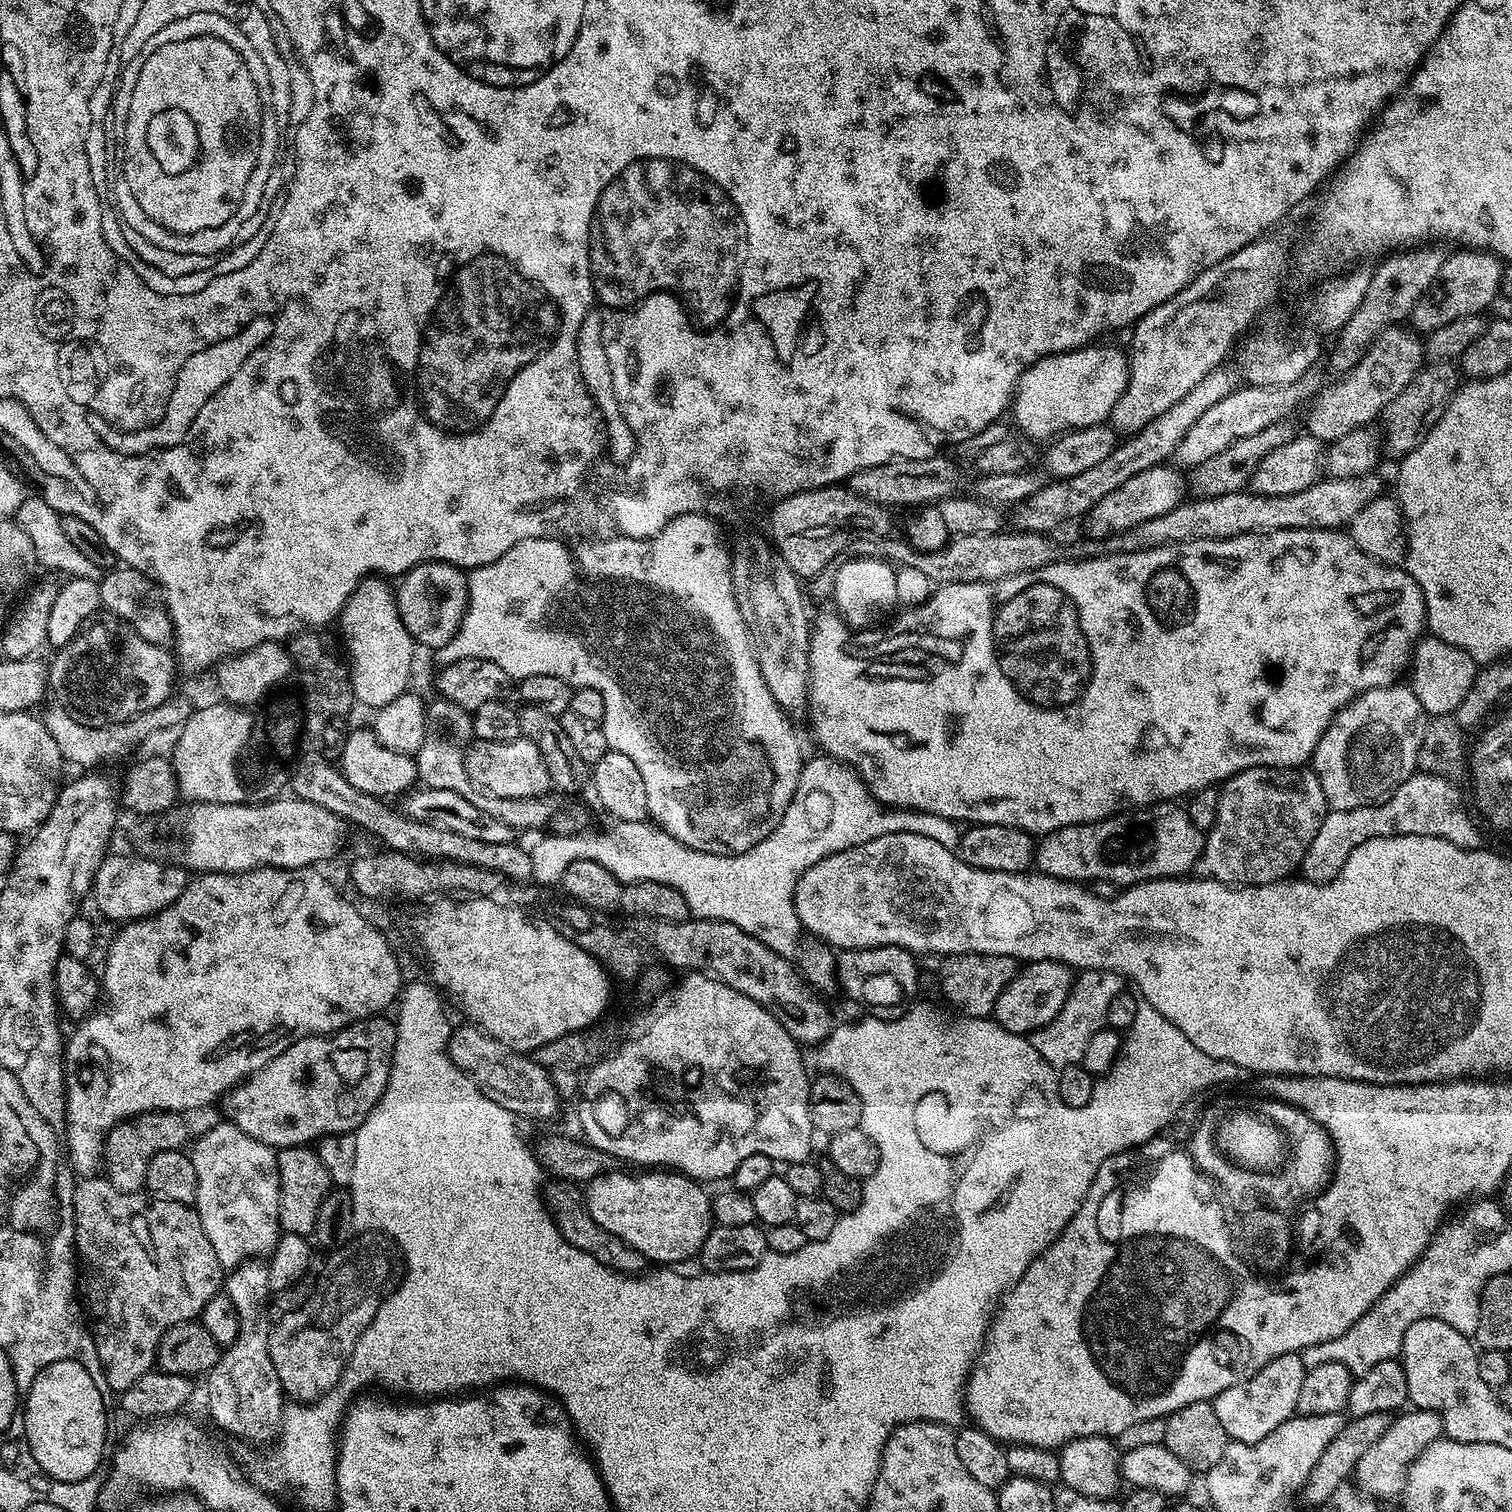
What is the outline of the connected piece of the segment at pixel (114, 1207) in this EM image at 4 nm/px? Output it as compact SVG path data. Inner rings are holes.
M92 1174L75 1185L72 1189L72 1205L76 1219L76 1254L78 1257L78 1280L82 1285L82 1300L86 1305L86 1316L90 1321L92 1341L98 1350L98 1362L102 1366L102 1374L106 1374L106 1382L112 1387L113 1393L121 1394L132 1386L138 1378L147 1372L153 1371L156 1363L158 1342L162 1342L162 1334L170 1330L170 1326L178 1326L184 1320L196 1320L204 1311L206 1302L210 1298L221 1295L226 1279L226 1270L218 1262L218 1254L214 1254L214 1246L210 1246L210 1238L206 1238L206 1230L202 1230L202 1222L198 1218L195 1207L182 1202L170 1202L147 1191L123 1192L113 1186L107 1178Z

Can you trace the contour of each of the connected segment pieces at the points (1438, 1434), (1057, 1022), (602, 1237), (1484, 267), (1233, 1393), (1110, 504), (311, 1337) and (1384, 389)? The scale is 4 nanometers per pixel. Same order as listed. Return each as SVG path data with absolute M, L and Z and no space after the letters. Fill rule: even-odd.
M1412 1408L1404 1410L1393 1419L1390 1430L1362 1454L1356 1463L1354 1483L1361 1492L1375 1498L1377 1501L1392 1500L1401 1495L1408 1482L1410 1466L1428 1449L1435 1440L1444 1436L1444 1423L1434 1410Z
M1081 971L1075 977L1070 994L1058 1014L1046 1026L1031 1033L1034 1050L1038 1050L1038 1054L1042 1054L1042 1058L1046 1058L1054 1070L1081 1063L1086 1054L1086 1042L1090 1042L1093 1032L1105 1027L1106 1010L1110 1008L1110 1002L1125 988L1126 981L1117 972ZM1084 1024L1088 1024L1088 1028L1084 1028Z
M556 1178L551 1182L553 1184L549 1188L547 1185L543 1189L544 1202L548 1205L548 1210L552 1213L562 1238L566 1238L566 1242L570 1242L570 1246L578 1246L578 1250L590 1254L590 1258L598 1258L598 1262L602 1262L602 1266L619 1272L622 1276L639 1276L649 1267L649 1260L641 1252L634 1250L634 1246L622 1242L622 1238L618 1238L618 1234L610 1234L610 1230L602 1230L602 1226L598 1226L598 1222L594 1222L588 1209L587 1195L581 1189L579 1192L576 1189L579 1187L573 1181Z
M1464 248L1453 254L1445 255L1442 268L1438 272L1436 283L1430 285L1426 294L1414 306L1410 317L1410 324L1417 333L1427 334L1438 330L1442 326L1447 326L1450 322L1455 322L1458 318L1470 318L1487 313L1487 308L1491 306L1500 296L1500 283L1504 273L1504 264L1495 253L1481 250L1479 248Z
M1282 1354L1274 1358L1274 1362L1266 1362L1266 1366L1262 1366L1262 1370L1254 1373L1246 1383L1234 1386L1230 1390L1222 1390L1222 1394L1216 1396L1212 1405L1229 1441L1238 1444L1262 1442L1262 1438L1266 1438L1270 1430L1278 1430L1282 1422L1297 1415L1298 1390L1302 1390L1305 1371L1299 1354Z
M1162 463L1150 470L1142 470L1142 474L1130 478L1130 482L1122 482L1118 490L1106 494L1086 517L1087 535L1093 540L1103 540L1118 530L1126 530L1126 526L1138 526L1138 522L1146 522L1146 518L1158 518L1158 514L1166 514L1178 507L1186 496L1186 480L1168 467L1167 463Z
M365 1232L357 1235L354 1242L343 1250L333 1251L331 1256L332 1261L324 1276L322 1272L319 1277L316 1291L294 1314L286 1314L281 1320L275 1321L268 1337L270 1362L274 1362L274 1370L278 1370L285 1393L296 1402L315 1402L340 1381L358 1338L362 1338L366 1326L370 1326L385 1300L404 1279L404 1257L400 1249L383 1234Z
M1411 327L1388 328L1366 350L1358 366L1336 378L1340 380L1334 381L1328 389L1325 387L1307 405L1307 435L1318 438L1321 442L1331 442L1346 438L1350 430L1366 428L1379 421L1384 407L1394 398L1398 398L1398 394L1402 394L1406 386L1410 386L1412 379L1422 371L1425 364L1425 341Z

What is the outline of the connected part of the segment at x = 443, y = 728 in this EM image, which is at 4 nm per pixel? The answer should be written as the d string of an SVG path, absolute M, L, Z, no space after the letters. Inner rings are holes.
M436 698L433 704L427 705L428 730L424 734L422 746L416 751L416 774L419 783L426 788L438 790L454 790L454 794L462 794L466 802L474 802L478 810L486 810L490 818L498 818L498 822L506 822L506 826L523 830L523 828L540 828L551 825L552 818L558 812L557 806L551 804L544 796L527 796L526 798L498 798L489 792L483 792L466 774L466 762L464 761L464 748L461 745L448 744L448 740L473 739L472 717L462 706L443 698Z

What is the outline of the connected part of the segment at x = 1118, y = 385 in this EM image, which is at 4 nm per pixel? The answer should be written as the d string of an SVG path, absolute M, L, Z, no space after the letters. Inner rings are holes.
M1093 342L1074 352L1055 352L1053 356L1041 356L1021 374L1010 405L1010 416L1016 419L1017 426L1021 428L1019 431L1025 437L1052 438L1074 428L1103 424L1109 419L1111 408L1127 388L1128 357L1123 351L1120 353L1118 349L1100 343L1104 342Z

